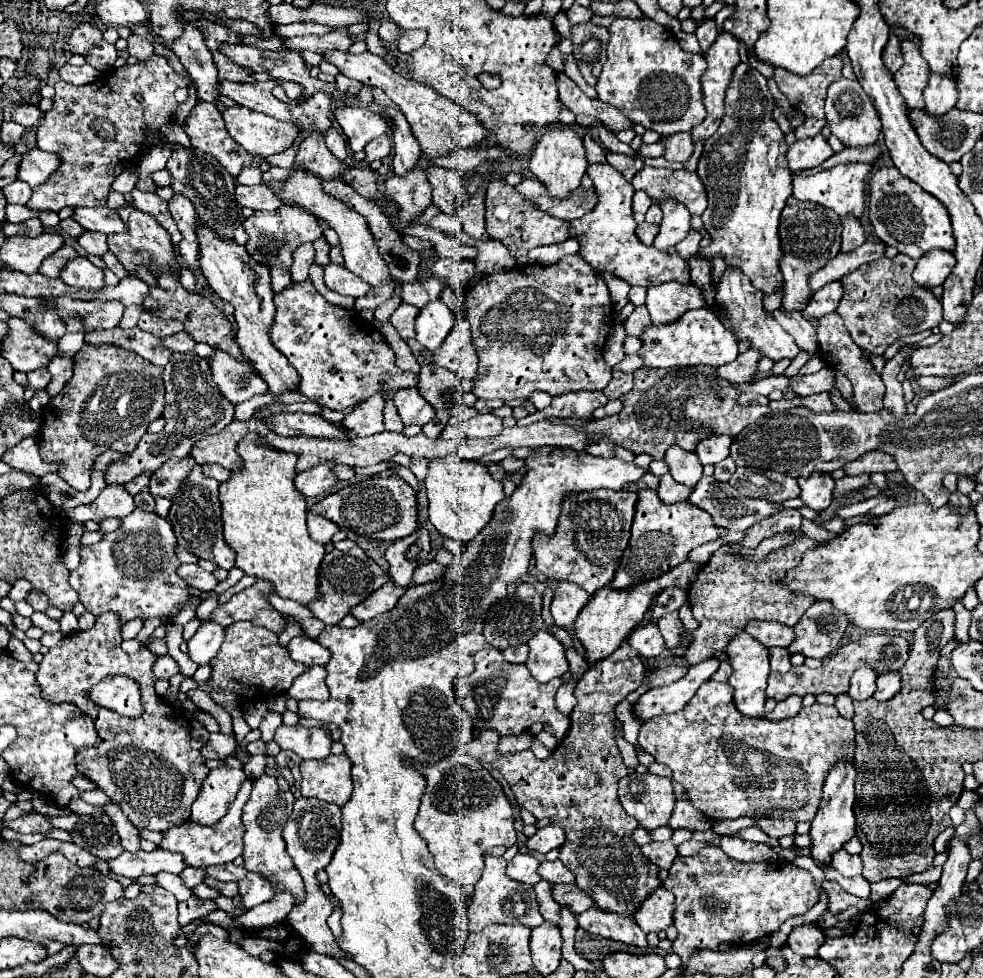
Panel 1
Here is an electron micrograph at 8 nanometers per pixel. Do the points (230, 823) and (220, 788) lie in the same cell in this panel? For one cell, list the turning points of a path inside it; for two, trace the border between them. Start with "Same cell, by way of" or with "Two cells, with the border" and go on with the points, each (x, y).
Two cells, with the border (189, 820), (192, 823), (203, 826), (218, 823), (229, 811), (230, 805), (234, 802), (242, 783), (247, 779)

